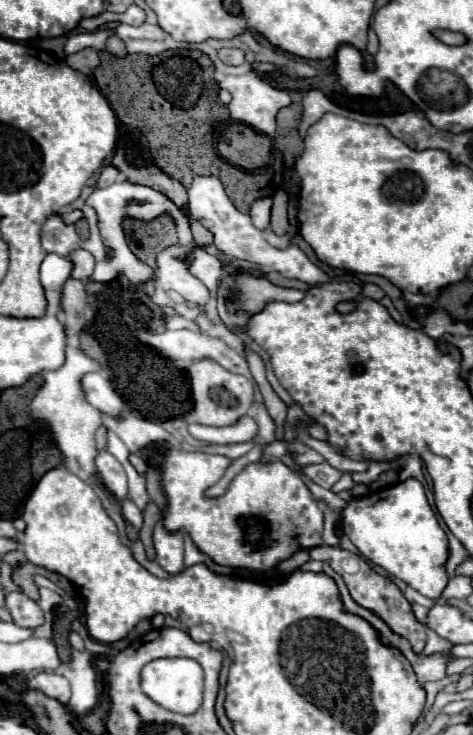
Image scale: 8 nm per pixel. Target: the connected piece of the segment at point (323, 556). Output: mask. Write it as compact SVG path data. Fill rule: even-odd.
M316 546L316 548L310 548L310 558L320 558L320 560L328 560L330 566L342 574L352 598L360 604L360 606L366 606L370 608L372 612L376 612L392 630L396 630L398 634L402 634L404 638L408 638L412 642L412 648L416 654L420 654L424 650L424 644L426 644L426 626L420 624L414 616L414 610L410 606L410 602L404 598L404 594L400 592L400 588L388 580L386 576L380 576L378 572L374 572L368 562L358 556L358 554L352 554L344 548L338 548L338 546Z

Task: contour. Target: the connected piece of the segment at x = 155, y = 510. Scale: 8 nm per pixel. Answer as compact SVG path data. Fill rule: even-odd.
M150 502L150 504L146 506L146 510L144 510L144 526L142 526L142 530L140 530L140 540L142 540L144 548L146 548L148 560L154 560L154 558L156 558L154 546L152 546L152 542L150 542L150 534L152 534L154 524L156 524L160 518L162 518L162 510L160 510L154 502Z

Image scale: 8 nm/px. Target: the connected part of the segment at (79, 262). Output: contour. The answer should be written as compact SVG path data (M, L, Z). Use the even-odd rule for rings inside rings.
M74 250L70 256L68 256L72 262L74 262L74 270L72 270L72 276L78 278L78 280L86 280L92 276L94 272L94 256L88 252L88 250Z

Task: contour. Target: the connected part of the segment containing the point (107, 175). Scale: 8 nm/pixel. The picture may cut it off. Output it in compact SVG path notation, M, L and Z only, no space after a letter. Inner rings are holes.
M104 166L102 168L102 174L100 174L100 180L96 184L96 188L106 188L110 184L114 184L118 180L118 170L114 170L114 166Z

